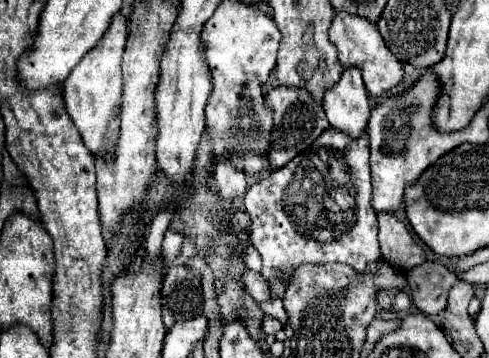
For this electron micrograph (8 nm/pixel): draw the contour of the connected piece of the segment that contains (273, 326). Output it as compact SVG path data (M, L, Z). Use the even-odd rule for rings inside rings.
M264 315L264 319L262 319L262 331L266 335L276 335L280 329L282 329L282 323L278 319L274 319L272 315Z

